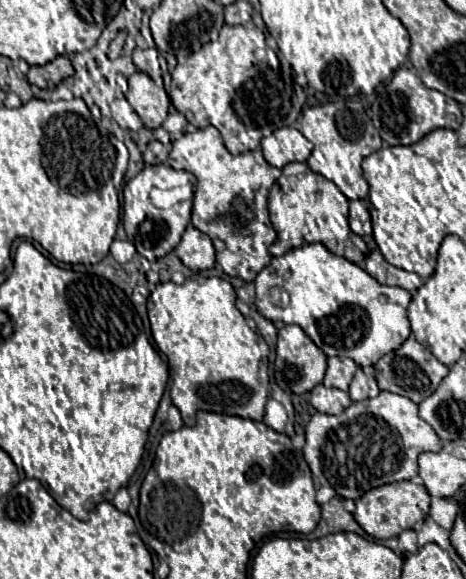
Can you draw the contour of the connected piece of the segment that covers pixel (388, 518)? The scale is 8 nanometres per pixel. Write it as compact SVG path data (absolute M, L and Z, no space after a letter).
M401 481L401 483L391 483L383 487L375 487L367 491L359 501L355 509L355 521L361 525L361 529L375 537L375 539L391 539L403 533L405 529L413 529L417 521L425 519L429 513L429 493L423 485L411 483L411 481Z

